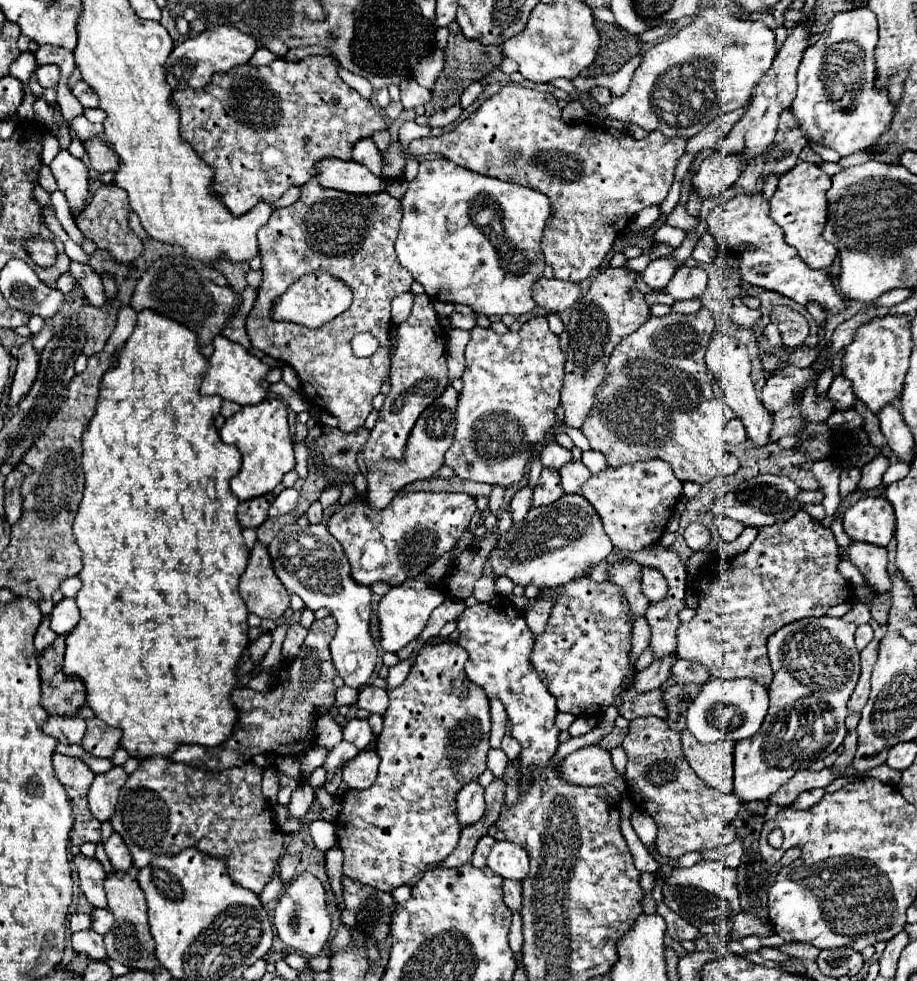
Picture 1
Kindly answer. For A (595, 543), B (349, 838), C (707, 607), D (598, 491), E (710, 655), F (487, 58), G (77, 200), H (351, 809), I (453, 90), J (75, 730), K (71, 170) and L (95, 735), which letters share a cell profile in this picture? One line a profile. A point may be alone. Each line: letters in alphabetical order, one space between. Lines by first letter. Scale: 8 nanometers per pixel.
A
B H
C E
D
F I
G K
J
L

